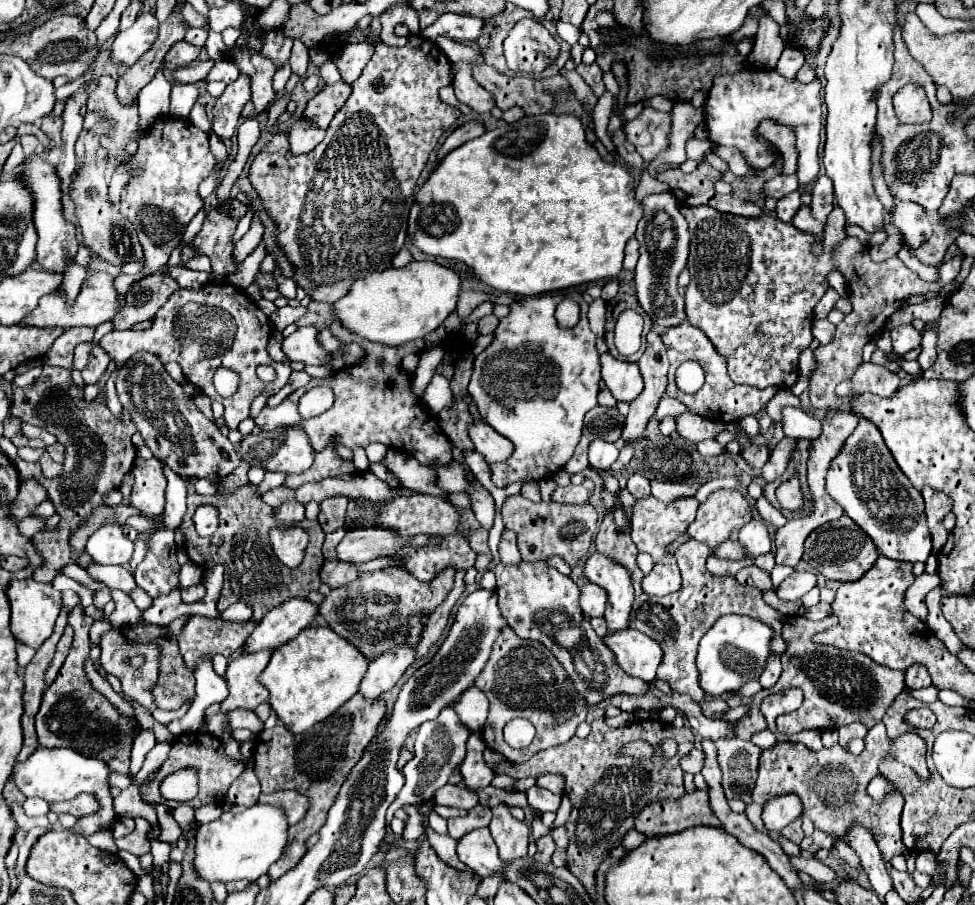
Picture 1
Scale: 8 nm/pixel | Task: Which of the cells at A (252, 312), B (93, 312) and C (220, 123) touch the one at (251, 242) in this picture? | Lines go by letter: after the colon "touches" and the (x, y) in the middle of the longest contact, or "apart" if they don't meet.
A: apart
B: apart
C: apart

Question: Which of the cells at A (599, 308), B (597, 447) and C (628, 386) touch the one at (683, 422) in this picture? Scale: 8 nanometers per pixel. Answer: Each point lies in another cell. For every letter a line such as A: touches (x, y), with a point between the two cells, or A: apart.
A: apart
B: apart
C: apart

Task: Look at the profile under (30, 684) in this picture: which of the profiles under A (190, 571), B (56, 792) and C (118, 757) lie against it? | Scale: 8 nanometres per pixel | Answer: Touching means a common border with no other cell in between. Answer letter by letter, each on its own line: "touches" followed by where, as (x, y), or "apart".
A: apart
B: touches (29, 755)
C: touches (35, 717)

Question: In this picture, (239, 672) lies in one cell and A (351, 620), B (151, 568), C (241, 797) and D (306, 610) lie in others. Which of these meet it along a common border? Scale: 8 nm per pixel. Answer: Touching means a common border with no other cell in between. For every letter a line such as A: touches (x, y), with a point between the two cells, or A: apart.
A: apart
B: apart
C: apart
D: touches (257, 651)

